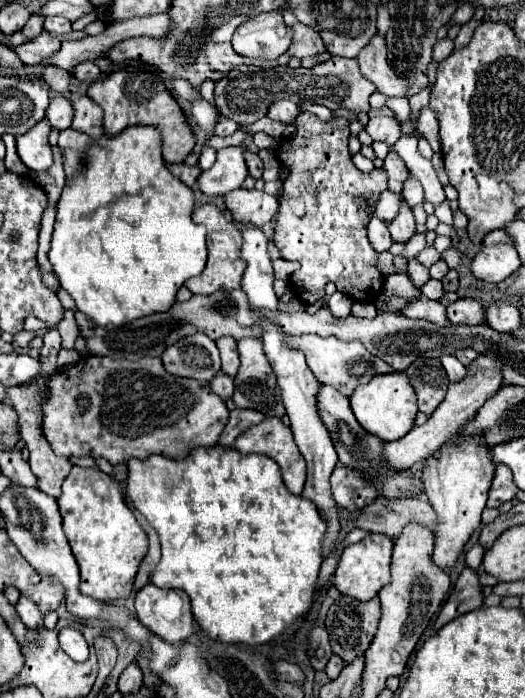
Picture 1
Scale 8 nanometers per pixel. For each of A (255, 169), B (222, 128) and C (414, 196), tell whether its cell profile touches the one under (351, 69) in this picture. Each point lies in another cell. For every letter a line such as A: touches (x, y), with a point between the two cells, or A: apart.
A: apart
B: touches (231, 119)
C: apart

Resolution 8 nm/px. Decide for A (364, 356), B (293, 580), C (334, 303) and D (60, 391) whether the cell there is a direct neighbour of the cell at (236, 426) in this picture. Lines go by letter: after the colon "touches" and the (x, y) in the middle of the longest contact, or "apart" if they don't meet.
A: apart
B: touches (224, 446)
C: apart
D: touches (224, 427)

